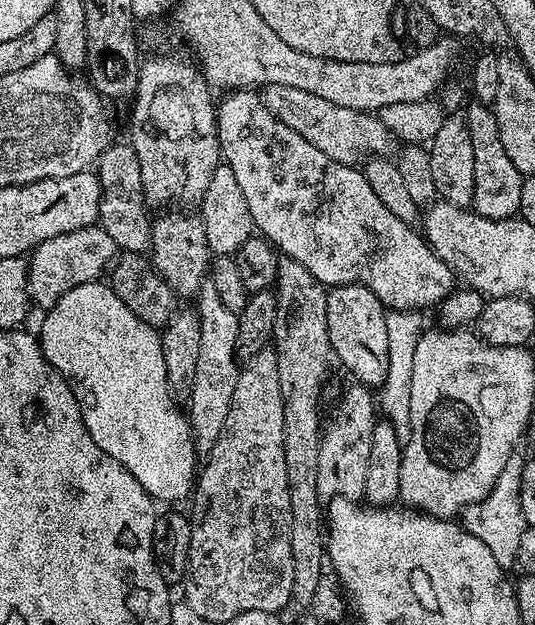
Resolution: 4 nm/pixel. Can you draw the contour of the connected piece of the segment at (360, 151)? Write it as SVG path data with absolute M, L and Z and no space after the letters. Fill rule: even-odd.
M266 85L263 100L275 119L287 123L287 127L291 127L291 131L299 131L299 135L303 135L311 147L319 147L323 155L344 165L356 166L366 159L388 154L385 152L395 145L394 138L380 116L356 113L351 107L338 107L327 99L319 99L319 95L311 95L311 91L299 91L299 87Z

